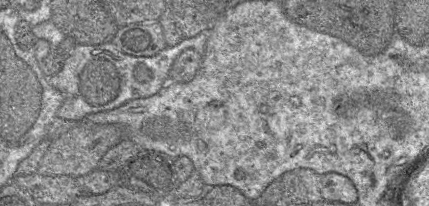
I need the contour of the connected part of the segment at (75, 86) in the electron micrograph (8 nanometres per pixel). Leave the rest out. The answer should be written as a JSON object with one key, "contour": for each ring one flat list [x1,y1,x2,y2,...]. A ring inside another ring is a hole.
{"contour":[[207,32,184,38,172,47,166,47,151,57,135,57,121,52,112,42,100,45,76,44,59,73,47,77,49,83,64,96,57,117,79,122,91,113,109,111,131,100,147,98,158,93,168,82,174,60,185,49,194,49,204,55]]}

